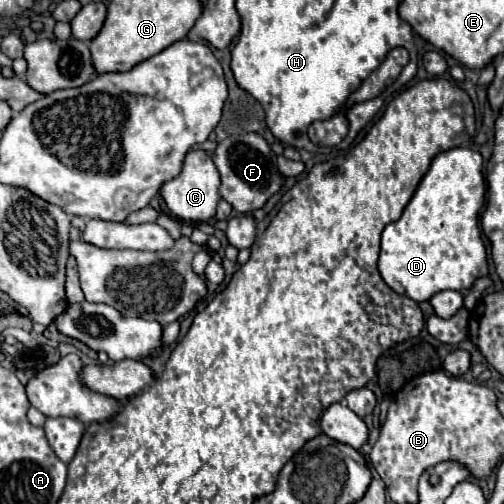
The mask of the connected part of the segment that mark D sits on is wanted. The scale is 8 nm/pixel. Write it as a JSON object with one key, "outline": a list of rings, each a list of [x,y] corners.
{"outline":[[[462,146],[440,152],[420,180],[404,214],[382,232],[378,270],[384,282],[402,296],[426,302],[442,290],[468,292],[478,278],[488,276],[486,246],[478,228],[484,194],[480,152]]]}

